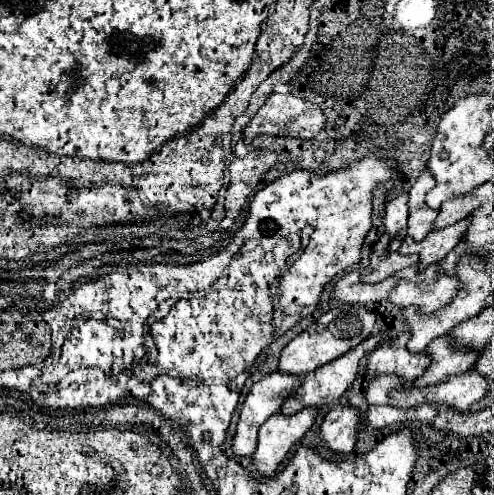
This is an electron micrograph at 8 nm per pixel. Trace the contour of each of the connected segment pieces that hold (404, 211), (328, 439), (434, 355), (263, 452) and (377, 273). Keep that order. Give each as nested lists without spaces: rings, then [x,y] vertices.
[[[400,194],[398,198],[394,198],[392,202],[388,202],[386,206],[386,220],[384,220],[384,228],[386,234],[390,236],[391,242],[396,237],[404,238],[407,236],[406,220],[408,220],[408,194]]]
[[[336,406],[324,416],[322,424],[318,426],[318,436],[332,454],[336,456],[350,454],[356,442],[358,424],[360,424],[360,414],[356,408]]]
[[[440,336],[440,338],[432,340],[432,344],[428,344],[426,352],[430,356],[430,366],[426,368],[426,372],[418,380],[412,382],[412,386],[416,386],[416,388],[434,386],[434,384],[448,380],[450,376],[462,374],[478,358],[478,352],[452,348],[448,342],[448,336]]]
[[[304,408],[292,416],[274,414],[258,430],[258,446],[252,454],[252,464],[256,472],[266,478],[274,476],[278,464],[290,452],[290,448],[306,434],[314,424],[316,408]]]
[[[384,236],[378,244],[374,244],[370,264],[368,264],[366,272],[362,274],[362,280],[364,280],[366,284],[386,280],[386,278],[390,278],[394,272],[418,264],[418,256],[416,256],[416,254],[402,256],[402,254],[388,254],[386,250],[388,250],[388,238]]]

